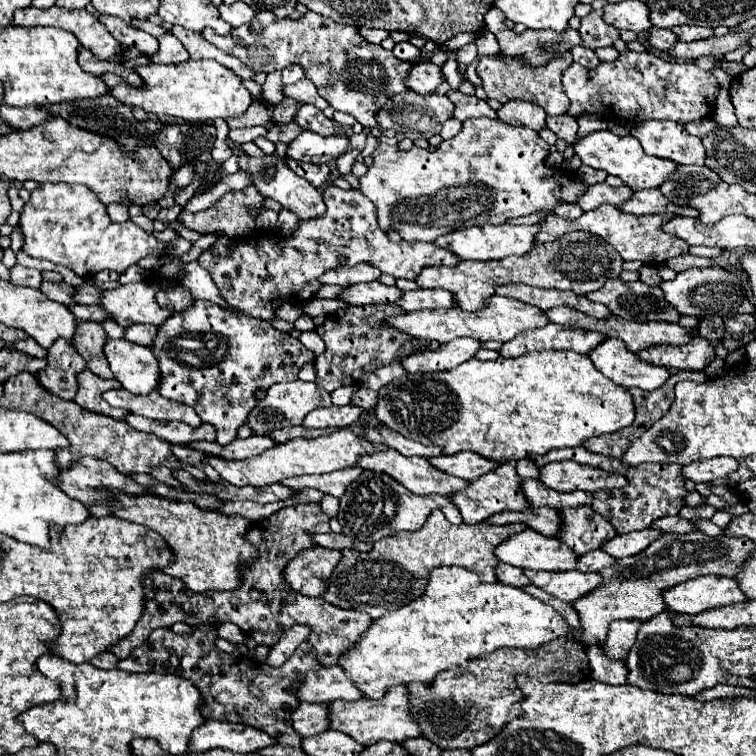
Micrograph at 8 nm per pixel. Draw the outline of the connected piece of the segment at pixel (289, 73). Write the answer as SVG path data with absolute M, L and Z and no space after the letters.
M289 66L287 70L283 70L283 84L295 84L303 78L303 70L299 66Z

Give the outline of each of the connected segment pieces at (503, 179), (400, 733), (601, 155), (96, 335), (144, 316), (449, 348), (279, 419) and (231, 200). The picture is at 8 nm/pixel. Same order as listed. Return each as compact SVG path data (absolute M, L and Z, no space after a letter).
M473 118L465 120L461 132L449 140L443 140L435 150L413 146L405 152L397 148L395 140L383 138L379 148L373 152L373 164L369 166L367 174L359 178L359 192L375 204L381 230L395 230L403 240L409 242L433 242L443 234L469 226L483 226L487 222L503 224L509 218L527 216L539 210L553 212L555 204L559 202L575 204L587 186L575 180L571 170L547 168L547 156L549 144L541 140L535 130L527 130L523 126L513 128L491 118Z
M391 686L379 700L339 700L327 704L327 716L329 716L329 728L343 732L351 736L355 742L367 746L371 742L389 740L389 742L403 742L407 738L419 736L419 728L415 720L411 718L409 706L407 706L407 688L405 686Z
M597 130L597 132L587 134L585 138L579 138L573 148L575 148L575 154L579 154L583 164L587 164L591 168L601 168L607 174L619 176L623 180L623 184L633 190L659 188L659 184L663 180L667 180L675 170L675 162L645 154L635 136L617 136L609 130Z
M79 322L71 342L77 348L77 352L85 358L87 370L91 370L93 374L97 374L101 378L113 378L113 374L107 366L107 358L103 354L105 340L107 340L107 336L99 322L97 324L95 322Z
M147 282L103 290L99 306L107 310L113 322L125 328L133 324L161 326L171 316L167 310L159 310L159 304L155 302L155 286Z
M455 338L447 344L441 344L437 350L423 350L403 358L401 366L409 374L451 370L461 362L473 358L479 348L481 348L481 342L475 342L473 338Z
M279 382L275 386L271 386L267 390L267 396L257 402L257 406L251 410L249 414L249 426L253 430L253 434L265 436L267 432L273 432L277 428L285 428L285 426L297 426L303 422L305 414L309 414L315 408L323 408L323 406L331 406L331 396L317 386L315 382Z
M247 186L239 192L225 194L213 208L191 214L181 212L179 220L185 228L209 234L209 232L225 232L231 238L241 238L255 230L255 218L259 214L263 196L253 186Z

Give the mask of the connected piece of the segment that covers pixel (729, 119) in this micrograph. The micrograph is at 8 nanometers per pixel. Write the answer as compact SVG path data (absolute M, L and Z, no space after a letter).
M720 88L712 118L721 126L733 127L738 125L728 89Z

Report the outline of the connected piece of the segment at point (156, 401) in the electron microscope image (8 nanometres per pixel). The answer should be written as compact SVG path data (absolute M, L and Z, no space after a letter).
M123 388L107 390L103 392L103 400L107 400L111 406L125 408L131 414L145 416L151 420L181 420L195 428L201 424L201 418L195 414L195 410L191 410L187 404L163 398L157 390L149 394L131 394Z

